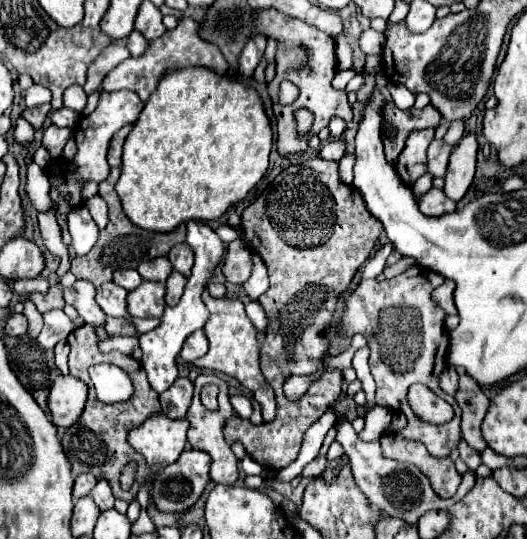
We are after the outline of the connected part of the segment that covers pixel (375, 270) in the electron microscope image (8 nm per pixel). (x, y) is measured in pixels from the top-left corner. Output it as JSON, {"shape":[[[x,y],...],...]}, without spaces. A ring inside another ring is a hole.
{"shape":[[[385,244],[381,250],[377,250],[377,254],[369,259],[363,268],[363,278],[377,278],[383,273],[383,264],[389,256],[389,252],[393,250],[393,244]]]}

